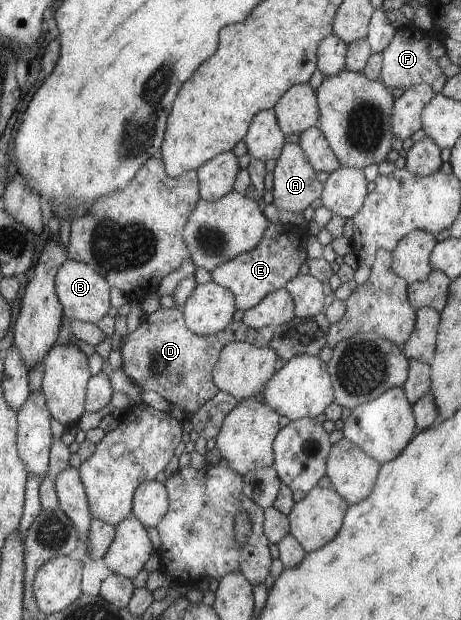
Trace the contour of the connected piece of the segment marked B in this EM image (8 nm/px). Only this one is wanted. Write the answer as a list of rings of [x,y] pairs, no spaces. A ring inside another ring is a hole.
[[[69,258],[57,274],[57,293],[62,302],[65,318],[97,325],[97,322],[105,318],[109,312],[109,285],[107,279],[103,278],[94,267]]]

